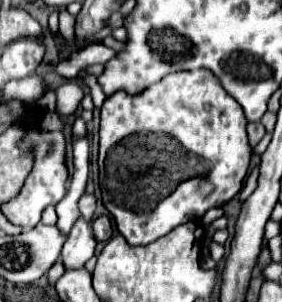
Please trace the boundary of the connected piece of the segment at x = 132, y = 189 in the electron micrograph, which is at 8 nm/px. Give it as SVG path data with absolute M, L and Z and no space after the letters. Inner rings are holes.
M205 69L175 71L135 97L125 93L111 95L101 109L99 185L103 191L103 205L113 215L115 225L119 233L127 239L127 243L149 245L151 241L157 241L159 237L167 235L181 223L199 221L207 209L221 207L223 203L233 199L241 191L251 159L251 147L247 141L245 127L247 119L241 107L237 107L237 101L229 99L225 89ZM203 179L209 179L215 187L209 195L201 195L199 191Z

